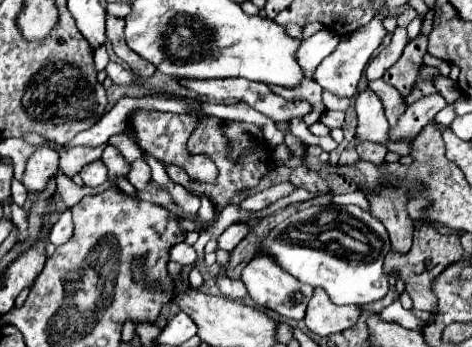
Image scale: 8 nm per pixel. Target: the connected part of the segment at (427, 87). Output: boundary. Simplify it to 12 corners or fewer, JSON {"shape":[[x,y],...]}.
{"shape":[[433,67],[421,69],[421,81],[405,99],[407,105],[435,93],[431,75]]}

